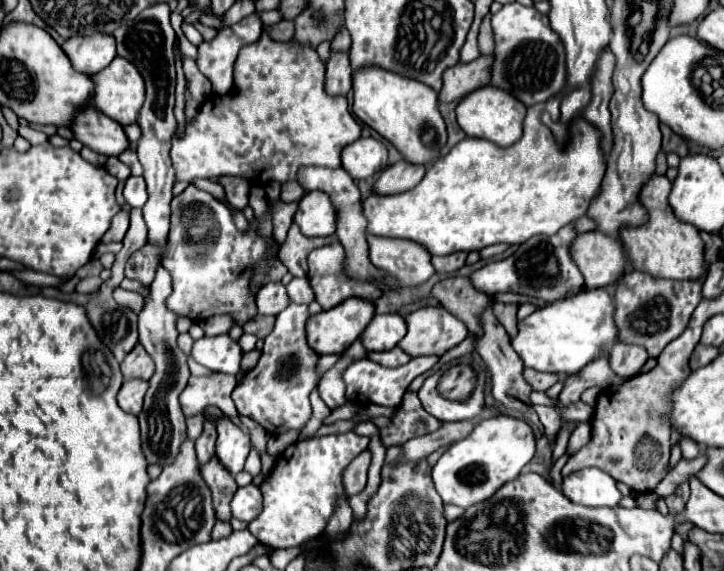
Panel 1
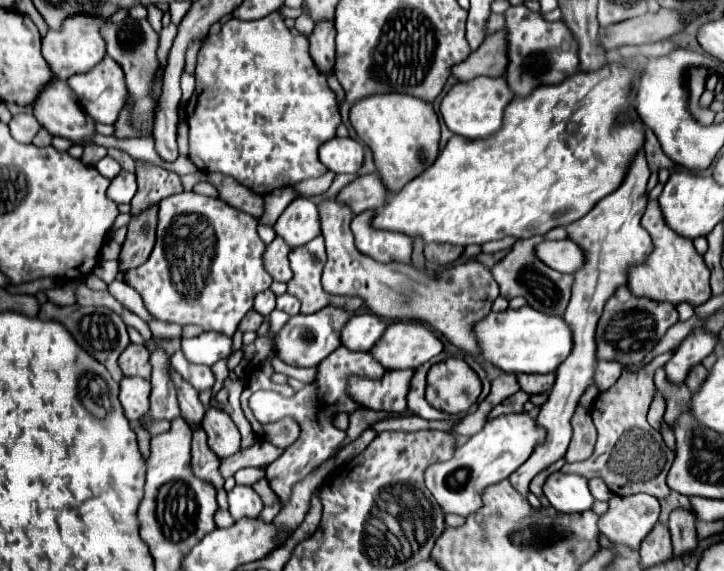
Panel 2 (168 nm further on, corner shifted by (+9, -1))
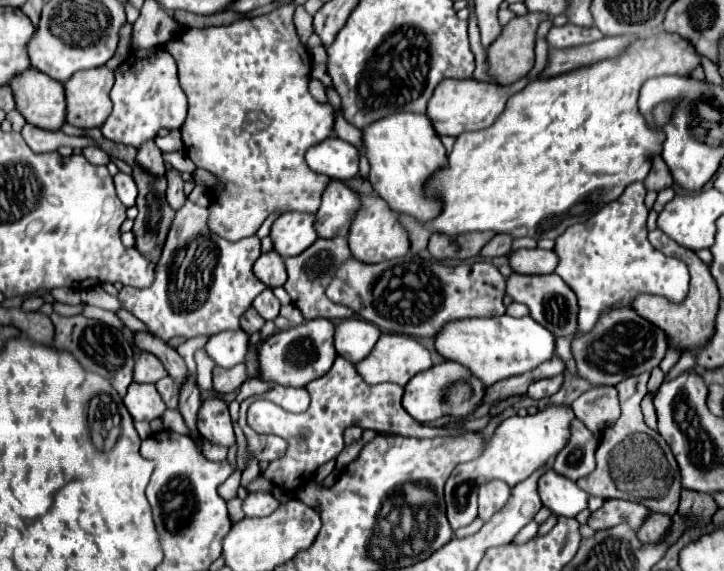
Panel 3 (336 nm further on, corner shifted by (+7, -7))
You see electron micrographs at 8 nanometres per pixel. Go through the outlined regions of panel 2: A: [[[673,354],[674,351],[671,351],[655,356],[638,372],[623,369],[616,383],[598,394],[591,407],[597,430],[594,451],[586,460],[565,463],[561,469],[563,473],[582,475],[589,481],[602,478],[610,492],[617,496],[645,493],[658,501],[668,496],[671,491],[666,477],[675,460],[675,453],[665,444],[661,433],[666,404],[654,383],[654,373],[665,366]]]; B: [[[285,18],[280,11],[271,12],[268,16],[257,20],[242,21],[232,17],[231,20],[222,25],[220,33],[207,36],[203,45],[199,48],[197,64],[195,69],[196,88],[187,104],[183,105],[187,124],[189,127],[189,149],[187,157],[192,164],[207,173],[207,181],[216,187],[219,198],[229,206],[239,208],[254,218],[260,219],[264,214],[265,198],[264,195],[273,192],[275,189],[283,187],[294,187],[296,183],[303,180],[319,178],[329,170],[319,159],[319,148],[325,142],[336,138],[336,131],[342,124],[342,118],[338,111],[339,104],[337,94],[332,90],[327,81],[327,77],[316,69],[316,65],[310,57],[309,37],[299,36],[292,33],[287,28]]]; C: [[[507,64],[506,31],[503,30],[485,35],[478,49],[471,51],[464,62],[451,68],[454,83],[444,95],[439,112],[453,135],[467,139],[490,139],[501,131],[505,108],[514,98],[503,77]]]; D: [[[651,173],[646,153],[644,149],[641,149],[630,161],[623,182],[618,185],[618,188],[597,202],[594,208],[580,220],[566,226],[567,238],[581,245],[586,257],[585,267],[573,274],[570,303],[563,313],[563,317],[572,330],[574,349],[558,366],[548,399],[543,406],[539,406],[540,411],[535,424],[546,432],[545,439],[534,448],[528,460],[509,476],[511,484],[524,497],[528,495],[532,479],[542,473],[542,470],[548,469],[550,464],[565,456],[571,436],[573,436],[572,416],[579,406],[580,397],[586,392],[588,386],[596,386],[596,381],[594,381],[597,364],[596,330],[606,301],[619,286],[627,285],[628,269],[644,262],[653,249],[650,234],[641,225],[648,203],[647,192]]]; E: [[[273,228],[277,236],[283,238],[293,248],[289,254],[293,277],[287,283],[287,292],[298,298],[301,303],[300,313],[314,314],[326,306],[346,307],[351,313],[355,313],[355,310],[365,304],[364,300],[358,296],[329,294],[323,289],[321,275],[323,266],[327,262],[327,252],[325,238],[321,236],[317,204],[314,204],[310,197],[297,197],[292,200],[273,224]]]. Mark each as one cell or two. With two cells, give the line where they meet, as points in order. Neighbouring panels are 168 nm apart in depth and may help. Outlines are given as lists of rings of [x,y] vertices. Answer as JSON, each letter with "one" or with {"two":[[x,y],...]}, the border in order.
{"A":{"two":[[657,390],[649,406],[646,419],[660,432]]},"B":{"two":[[207,173],[221,172],[263,195]]},"C":{"two":[[502,77],[478,75],[468,81],[454,82]]},"D":"one","E":{"two":[[320,235],[306,243],[293,249]]}}

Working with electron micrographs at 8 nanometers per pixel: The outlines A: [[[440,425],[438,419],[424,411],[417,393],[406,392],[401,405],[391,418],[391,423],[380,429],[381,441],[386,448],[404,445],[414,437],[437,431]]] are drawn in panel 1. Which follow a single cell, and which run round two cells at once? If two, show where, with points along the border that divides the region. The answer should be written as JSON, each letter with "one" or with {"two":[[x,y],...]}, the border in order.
{"A":"one"}

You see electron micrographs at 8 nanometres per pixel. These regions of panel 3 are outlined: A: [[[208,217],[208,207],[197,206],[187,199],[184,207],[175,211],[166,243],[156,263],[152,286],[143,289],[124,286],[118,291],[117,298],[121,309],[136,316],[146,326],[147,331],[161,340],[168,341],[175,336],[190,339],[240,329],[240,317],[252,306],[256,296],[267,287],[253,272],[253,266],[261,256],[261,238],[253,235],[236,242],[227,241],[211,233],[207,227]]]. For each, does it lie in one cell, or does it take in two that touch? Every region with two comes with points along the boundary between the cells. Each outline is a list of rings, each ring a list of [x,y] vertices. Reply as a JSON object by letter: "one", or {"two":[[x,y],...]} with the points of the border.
{"A":"one"}

